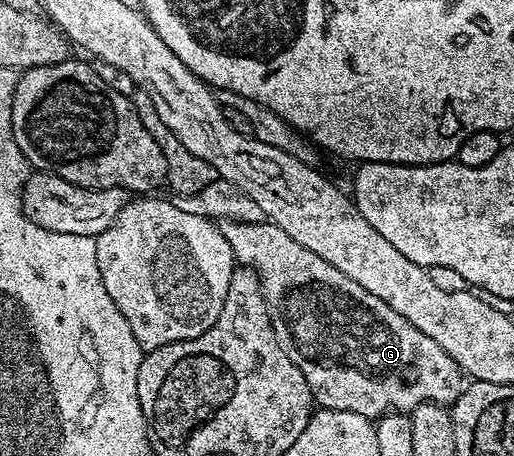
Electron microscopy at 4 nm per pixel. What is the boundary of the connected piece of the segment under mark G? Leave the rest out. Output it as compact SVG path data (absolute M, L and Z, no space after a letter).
M271 221L227 222L221 226L227 244L231 244L234 259L242 267L257 271L261 281L261 298L267 304L271 324L275 328L275 340L283 348L286 359L303 372L314 403L326 410L355 412L359 416L376 420L382 414L412 412L424 402L452 404L462 389L462 371L457 362L431 340L415 324L403 320L395 308L383 304L379 296L371 296L363 284L355 284L351 276L343 276L339 268L327 264L315 252L295 244L283 228Z

